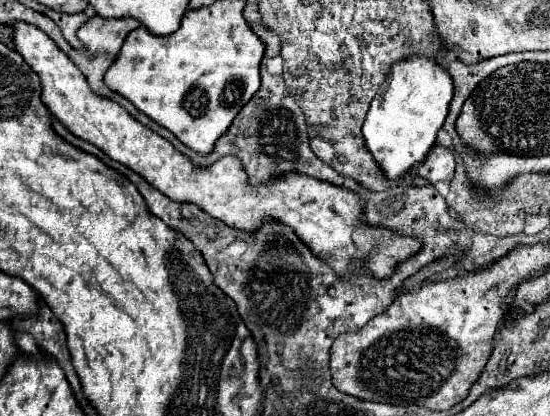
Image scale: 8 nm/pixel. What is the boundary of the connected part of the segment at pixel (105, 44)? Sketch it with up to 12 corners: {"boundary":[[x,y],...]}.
{"boundary":[[91,18],[77,38],[89,52],[117,56],[133,18]]}

